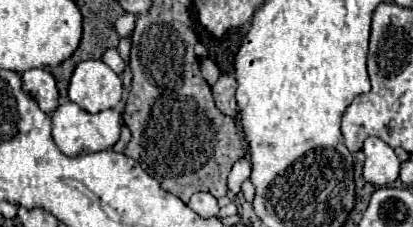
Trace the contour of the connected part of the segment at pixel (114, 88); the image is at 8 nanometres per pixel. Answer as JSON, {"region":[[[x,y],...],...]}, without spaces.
{"region":[[[82,61],[70,79],[68,99],[86,113],[116,109],[122,99],[122,81],[102,61]]]}

